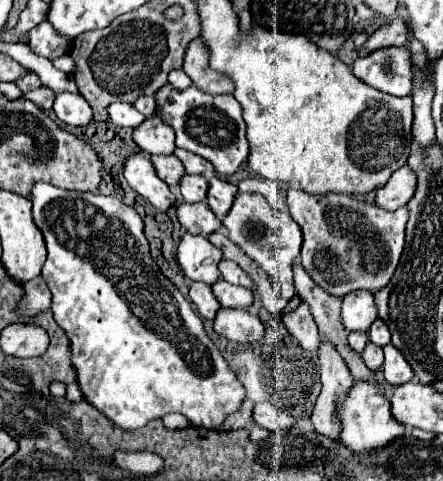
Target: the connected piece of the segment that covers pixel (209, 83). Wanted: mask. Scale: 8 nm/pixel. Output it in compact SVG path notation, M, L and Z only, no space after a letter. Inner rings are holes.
M194 38L184 56L182 70L192 78L192 82L210 94L228 94L234 92L234 84L230 84L228 76L222 76L222 72L214 72L208 64L210 52L206 52L206 44L202 44L202 38Z

